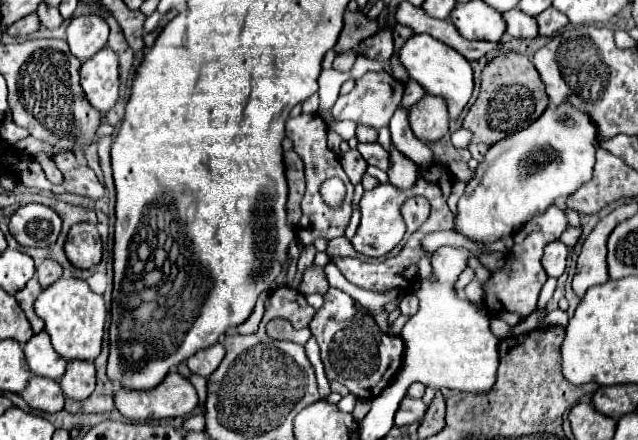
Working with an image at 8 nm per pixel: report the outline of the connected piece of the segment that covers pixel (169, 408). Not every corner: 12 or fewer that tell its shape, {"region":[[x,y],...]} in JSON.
{"region":[[170,371],[160,385],[120,387],[116,409],[132,421],[186,417],[198,397]]}

